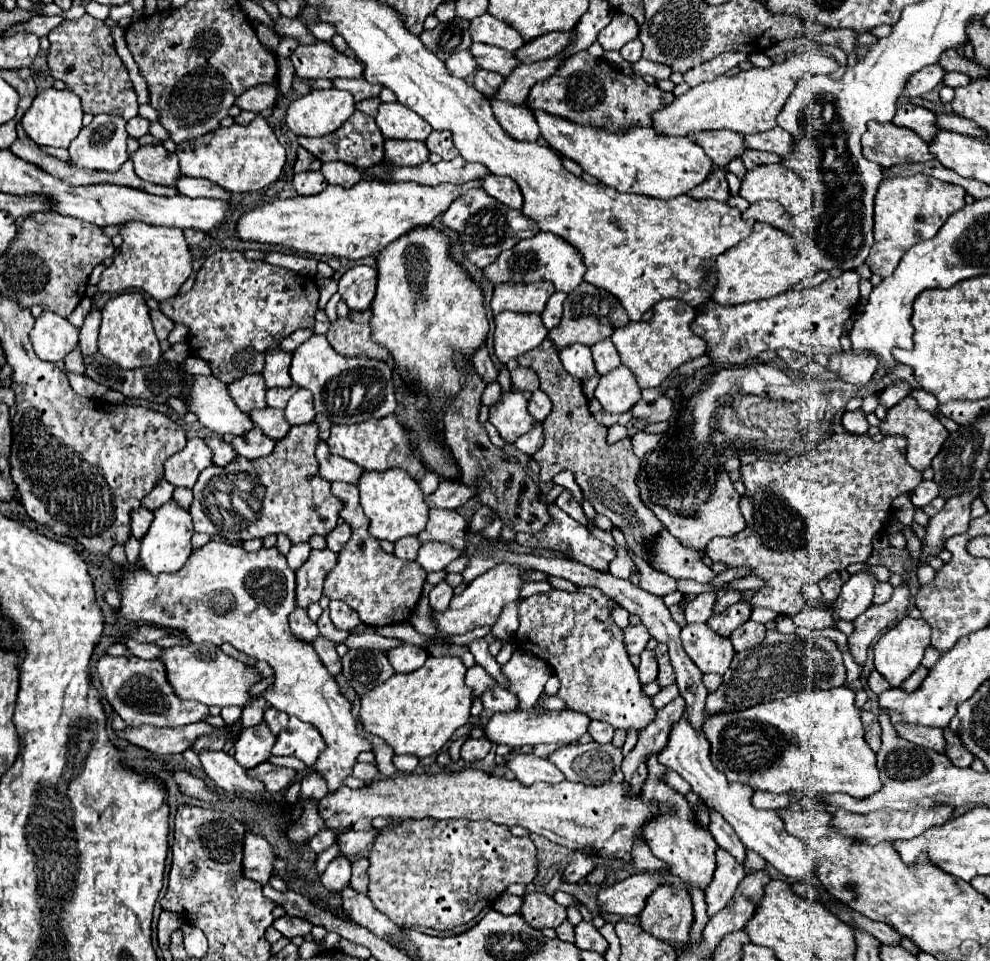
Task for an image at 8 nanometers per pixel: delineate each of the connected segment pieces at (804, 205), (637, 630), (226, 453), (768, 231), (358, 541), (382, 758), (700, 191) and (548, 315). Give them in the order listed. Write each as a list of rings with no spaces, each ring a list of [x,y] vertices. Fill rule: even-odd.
[[[782,164],[754,166],[742,180],[740,196],[750,204],[758,200],[776,200],[792,216],[806,212],[814,204],[802,176]]]
[[[638,624],[638,626],[628,626],[624,630],[624,642],[626,642],[626,650],[628,654],[640,654],[646,644],[650,640],[650,632],[644,624]]]
[[[204,436],[204,442],[210,446],[210,450],[214,454],[212,464],[216,464],[216,466],[226,466],[236,456],[234,454],[234,448],[228,442],[224,442],[222,438],[218,438],[218,436],[214,436],[214,438]]]
[[[756,222],[752,234],[742,240],[738,246],[714,258],[714,270],[718,272],[718,286],[712,300],[728,304],[744,304],[750,300],[762,300],[778,296],[790,290],[794,284],[810,278],[820,268],[796,252],[794,238],[770,224]]]
[[[334,482],[332,494],[342,502],[340,518],[350,524],[352,538],[348,546],[338,554],[338,564],[326,576],[324,594],[330,600],[342,600],[352,606],[360,620],[368,626],[386,626],[406,622],[414,612],[414,606],[422,594],[426,580],[426,570],[418,562],[400,560],[394,554],[388,554],[380,548],[380,542],[368,532],[368,518],[360,506],[358,488],[346,482]]]
[[[360,726],[358,727],[358,732],[360,732],[360,734],[364,736],[364,738],[372,742],[374,753],[377,754],[375,755],[377,766],[379,770],[381,770],[381,774],[386,777],[391,777],[393,774],[395,774],[397,772],[397,769],[392,763],[392,759],[394,757],[392,748],[387,747],[389,745],[384,742],[384,740],[376,735],[366,732]]]
[[[716,168],[714,174],[710,174],[710,178],[706,182],[702,182],[702,186],[696,186],[694,190],[690,190],[690,198],[694,200],[718,200],[718,202],[726,202],[730,198],[730,190],[728,190],[728,182],[724,178],[726,170]]]
[[[554,292],[552,298],[546,302],[544,310],[542,310],[542,322],[548,330],[552,330],[554,326],[560,324],[562,318],[562,302],[564,302],[566,294],[564,292]]]

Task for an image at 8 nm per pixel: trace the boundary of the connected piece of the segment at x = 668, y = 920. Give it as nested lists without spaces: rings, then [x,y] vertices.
[[[660,884],[640,912],[644,932],[664,942],[688,942],[688,932],[694,922],[692,900],[682,884]]]

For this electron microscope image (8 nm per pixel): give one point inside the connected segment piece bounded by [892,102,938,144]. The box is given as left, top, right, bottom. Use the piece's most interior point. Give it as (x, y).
(923, 121)

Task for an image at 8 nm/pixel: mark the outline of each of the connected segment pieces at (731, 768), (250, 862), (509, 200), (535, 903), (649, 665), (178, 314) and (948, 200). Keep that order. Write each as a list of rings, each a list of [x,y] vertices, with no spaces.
[[[846,686],[840,688],[830,688],[830,690],[804,690],[804,692],[794,693],[784,700],[772,700],[772,702],[764,702],[764,704],[756,704],[752,708],[746,710],[738,710],[738,712],[720,712],[720,714],[712,714],[704,718],[702,730],[706,730],[706,736],[710,738],[712,744],[712,762],[718,770],[722,770],[726,774],[726,778],[730,778],[730,782],[740,782],[740,784],[748,784],[754,790],[768,790],[774,794],[788,794],[790,790],[800,792],[802,800],[810,800],[816,798],[820,792],[846,792],[852,798],[868,798],[870,794],[878,792],[882,788],[882,782],[878,778],[878,768],[876,768],[876,754],[870,750],[870,746],[864,742],[864,730],[862,730],[862,722],[860,722],[860,710],[854,706],[854,692]]]
[[[248,834],[244,838],[244,856],[242,856],[244,878],[264,886],[272,874],[272,862],[274,862],[274,852],[270,844],[262,836]]]
[[[486,174],[482,178],[482,188],[494,196],[498,202],[510,206],[510,208],[520,208],[522,206],[522,192],[518,190],[518,184],[510,178]]]
[[[534,892],[524,896],[524,904],[520,908],[520,916],[534,928],[556,928],[562,920],[566,920],[566,908],[560,906],[554,898]]]
[[[644,650],[644,652],[640,654],[640,658],[642,658],[640,668],[638,668],[640,682],[642,682],[642,684],[654,682],[654,680],[656,680],[656,674],[658,674],[658,664],[656,664],[654,652],[652,652],[652,650]]]
[[[218,250],[204,260],[192,290],[160,302],[160,312],[166,314],[174,324],[184,324],[188,328],[186,342],[190,346],[190,354],[206,360],[212,376],[224,384],[232,384],[246,374],[260,374],[264,368],[266,350],[278,346],[282,338],[290,336],[294,330],[314,326],[318,296],[318,288],[310,278],[262,260],[248,260],[244,252],[238,250]]]
[[[924,174],[910,178],[884,178],[874,198],[874,244],[866,258],[872,274],[882,278],[890,276],[910,246],[938,234],[948,216],[964,208],[964,196],[966,192],[960,186]]]

